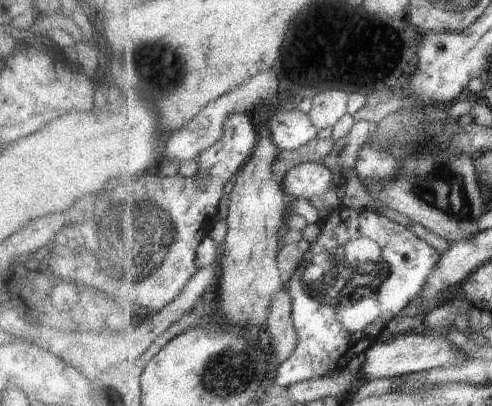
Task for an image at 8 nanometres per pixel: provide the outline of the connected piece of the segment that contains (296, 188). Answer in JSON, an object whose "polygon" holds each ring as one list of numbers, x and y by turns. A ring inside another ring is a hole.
{"polygon":[[307,162,287,172,283,185,297,198,314,198,326,194,334,186,334,172,323,162]]}

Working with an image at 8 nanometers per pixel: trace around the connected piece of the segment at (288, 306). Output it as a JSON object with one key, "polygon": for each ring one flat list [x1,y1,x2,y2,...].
{"polygon":[[288,282,278,293,266,327,273,337,274,360,278,367,289,360,299,345,299,334,293,317,293,298]]}

